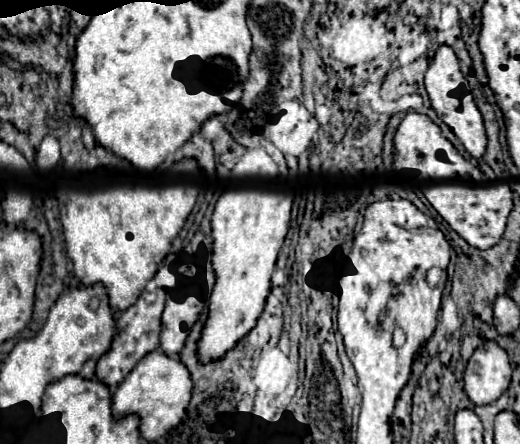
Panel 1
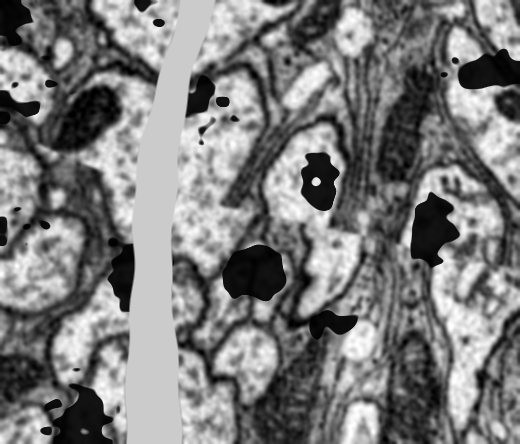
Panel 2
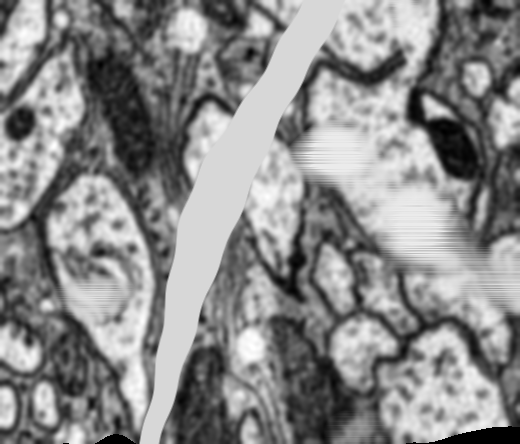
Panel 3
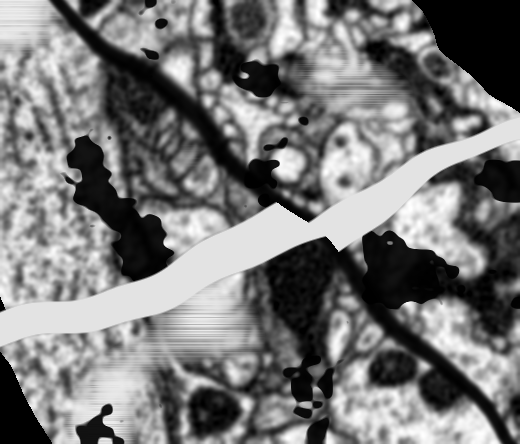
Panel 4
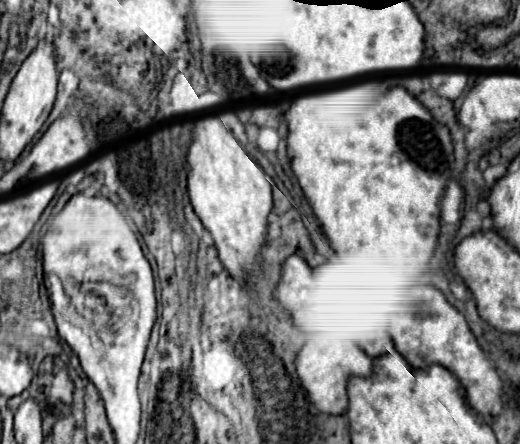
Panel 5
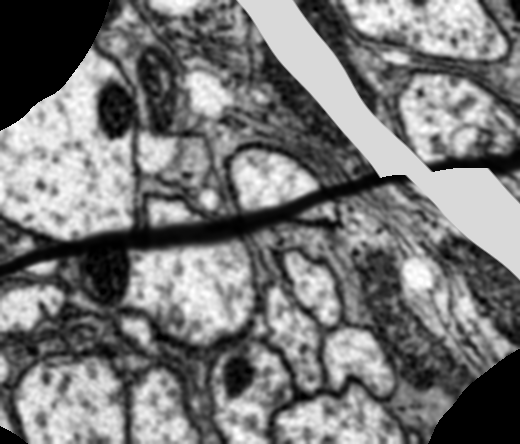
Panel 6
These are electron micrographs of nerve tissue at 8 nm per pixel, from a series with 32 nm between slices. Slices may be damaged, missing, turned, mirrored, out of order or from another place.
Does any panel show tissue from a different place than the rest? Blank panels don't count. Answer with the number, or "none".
4

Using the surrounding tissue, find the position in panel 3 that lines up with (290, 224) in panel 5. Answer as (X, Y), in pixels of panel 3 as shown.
(321, 210)

